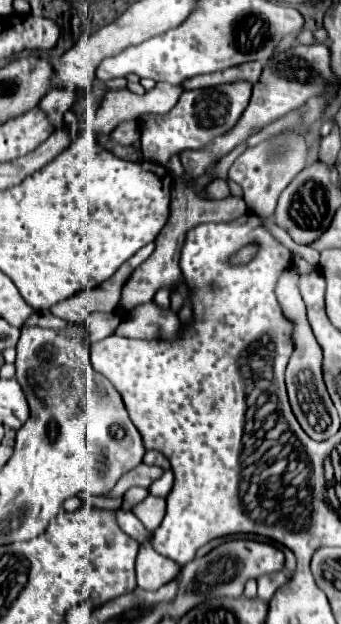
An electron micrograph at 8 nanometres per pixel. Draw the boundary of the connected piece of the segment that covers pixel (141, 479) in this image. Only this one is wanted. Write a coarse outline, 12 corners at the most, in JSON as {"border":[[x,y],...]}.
{"border":[[146,463],[124,473],[110,497],[124,495],[134,485],[148,487],[162,469]]}

